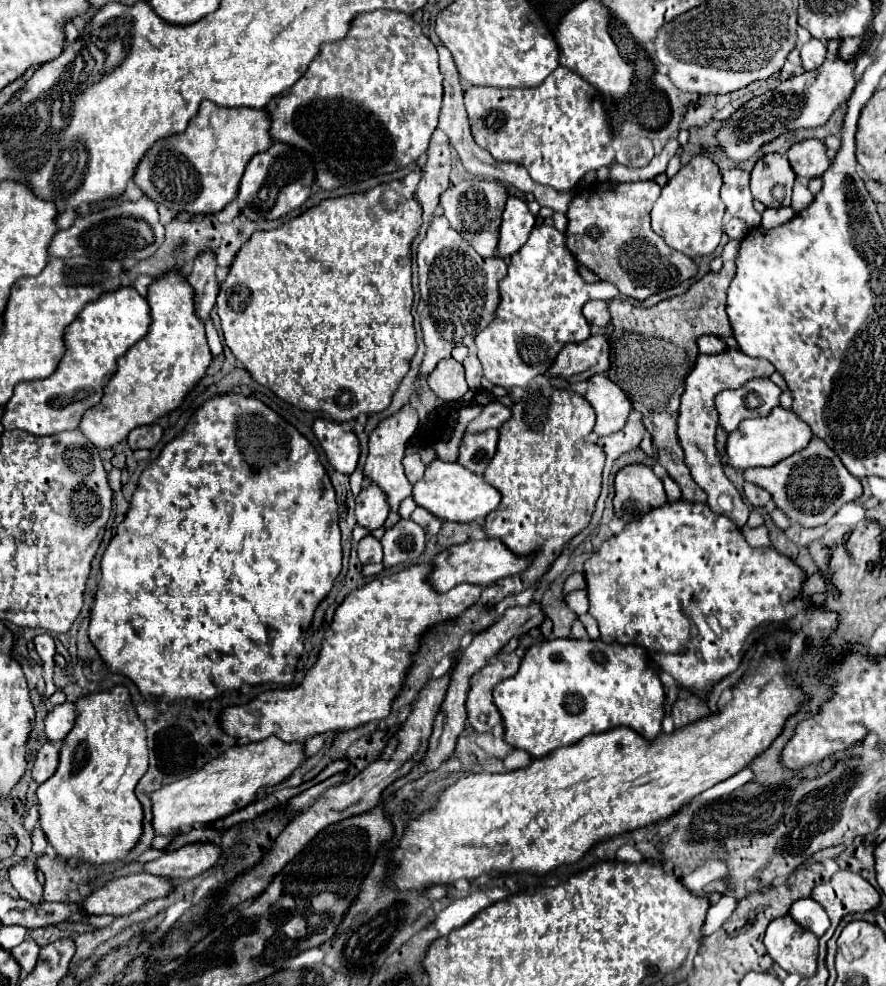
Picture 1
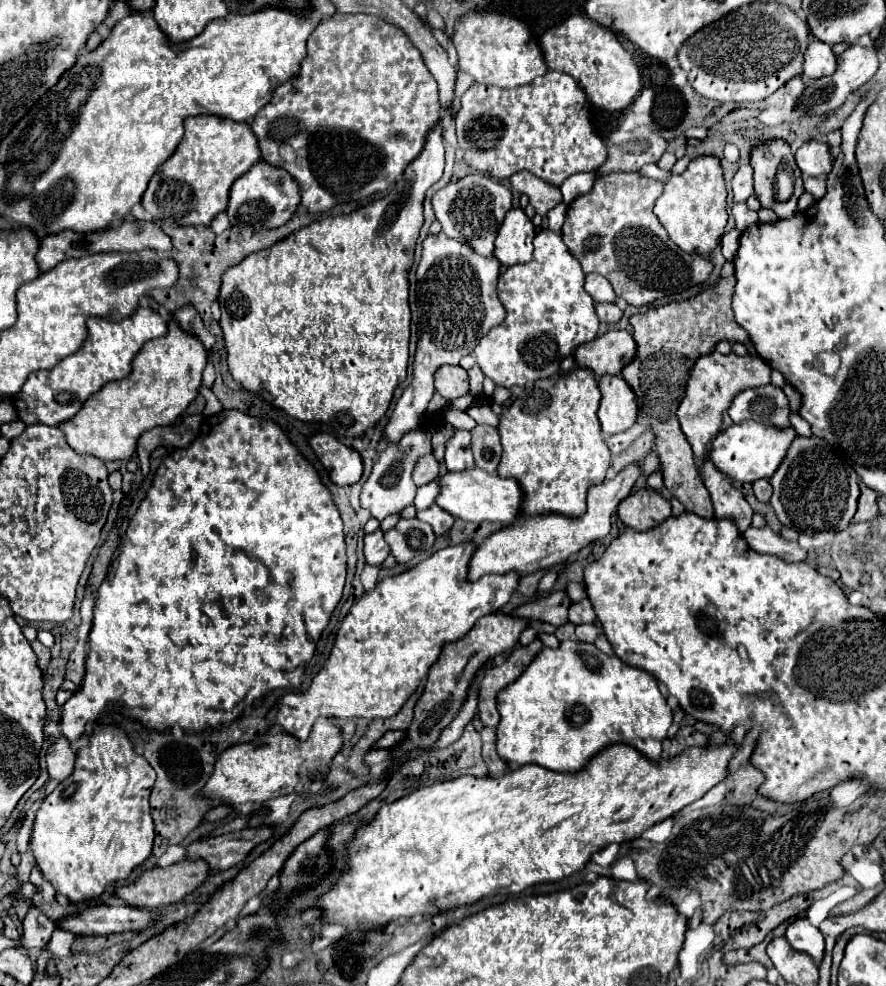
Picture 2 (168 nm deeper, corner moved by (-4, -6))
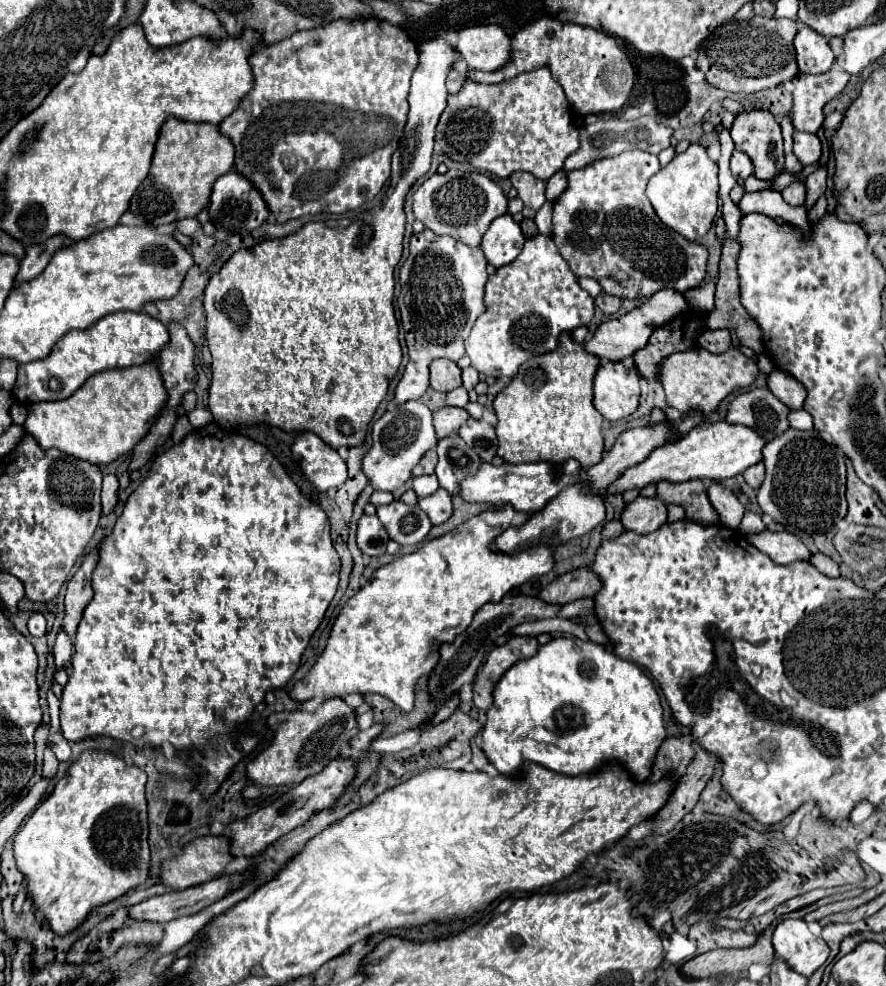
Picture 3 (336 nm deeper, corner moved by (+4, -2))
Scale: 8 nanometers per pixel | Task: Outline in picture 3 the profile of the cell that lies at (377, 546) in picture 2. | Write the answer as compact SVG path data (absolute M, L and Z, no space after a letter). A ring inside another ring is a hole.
M362 515L358 521L358 549L364 555L376 557L376 555L384 555L386 553L386 543L388 543L388 533L384 529L384 525L380 523L380 519L376 519L376 515Z

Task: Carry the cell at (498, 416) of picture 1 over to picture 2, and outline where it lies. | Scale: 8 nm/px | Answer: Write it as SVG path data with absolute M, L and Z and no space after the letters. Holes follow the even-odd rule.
M454 431L454 435L446 443L444 463L448 471L464 471L472 467L468 465L468 453L470 453L470 431Z

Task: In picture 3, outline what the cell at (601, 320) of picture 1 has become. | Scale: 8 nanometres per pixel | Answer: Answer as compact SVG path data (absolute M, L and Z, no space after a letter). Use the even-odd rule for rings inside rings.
M600 293L600 295L594 299L594 303L596 303L596 307L600 307L606 315L614 315L614 313L620 309L622 299L620 299L620 297L614 297L614 295Z

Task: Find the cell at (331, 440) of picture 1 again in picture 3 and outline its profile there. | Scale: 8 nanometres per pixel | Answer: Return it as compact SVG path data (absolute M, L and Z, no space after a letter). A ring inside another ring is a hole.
M310 431L300 433L290 451L316 491L324 493L328 489L338 489L346 481L346 461L318 435Z

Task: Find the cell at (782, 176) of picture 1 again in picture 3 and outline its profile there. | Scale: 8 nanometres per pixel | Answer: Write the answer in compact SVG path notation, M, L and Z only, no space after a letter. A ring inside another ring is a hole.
M754 109L748 113L738 113L732 121L730 135L734 139L734 145L738 151L744 151L750 155L754 163L754 175L764 181L772 181L782 169L784 169L784 151L782 151L782 133L780 125L774 119L774 115L766 109Z

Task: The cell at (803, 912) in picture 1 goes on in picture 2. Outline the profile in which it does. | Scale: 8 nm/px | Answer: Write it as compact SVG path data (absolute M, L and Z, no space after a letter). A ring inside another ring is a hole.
M800 917L792 921L784 933L784 937L790 941L790 945L796 951L806 951L810 953L816 961L822 959L824 955L824 935L820 933L818 927L814 927L808 917Z

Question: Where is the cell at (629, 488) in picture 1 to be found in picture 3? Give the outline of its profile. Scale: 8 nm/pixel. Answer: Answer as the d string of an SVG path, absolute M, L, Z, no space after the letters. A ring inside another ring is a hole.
M638 497L622 511L622 523L634 533L652 533L666 523L666 505L656 497Z

